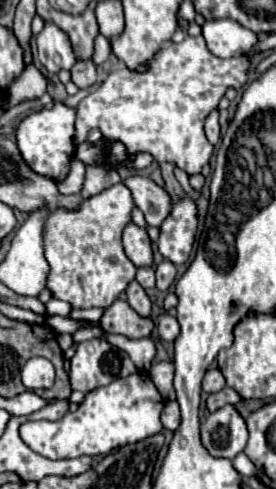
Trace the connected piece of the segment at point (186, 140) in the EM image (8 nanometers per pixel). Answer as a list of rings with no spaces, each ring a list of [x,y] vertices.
[[[185,36],[183,42],[165,42],[159,52],[147,62],[147,68],[143,72],[121,68],[107,76],[107,80],[89,94],[85,100],[77,106],[77,130],[75,130],[75,142],[83,142],[91,128],[99,128],[103,136],[109,140],[119,140],[127,146],[129,154],[147,152],[157,162],[173,162],[179,168],[183,168],[187,174],[199,174],[201,168],[209,162],[213,154],[213,144],[207,140],[203,130],[203,120],[207,114],[217,108],[219,100],[223,98],[227,88],[241,88],[247,82],[247,68],[249,68],[249,56],[239,58],[217,58],[209,52],[205,46],[203,36]]]

